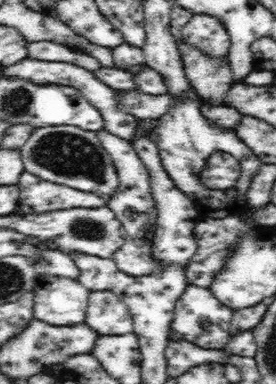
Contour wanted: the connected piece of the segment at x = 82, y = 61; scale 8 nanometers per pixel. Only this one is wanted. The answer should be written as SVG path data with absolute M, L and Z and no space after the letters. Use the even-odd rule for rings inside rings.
M48 40L30 42L26 49L28 49L27 57L29 59L71 63L92 72L102 67L99 60L96 60L94 56L88 56L80 50L71 50L68 46L54 44L54 42L48 42Z

